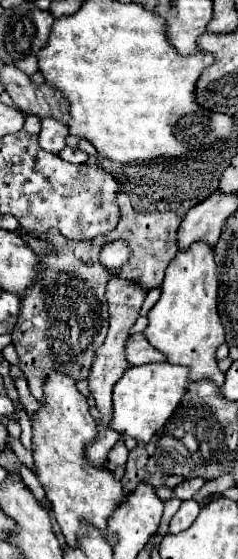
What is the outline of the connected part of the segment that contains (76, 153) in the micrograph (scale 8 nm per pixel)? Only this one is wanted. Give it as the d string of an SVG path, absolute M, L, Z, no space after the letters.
M65 147L65 149L59 153L59 157L61 157L63 161L69 161L69 163L85 163L85 161L89 159L89 155L87 155L85 151L73 149L73 147Z

